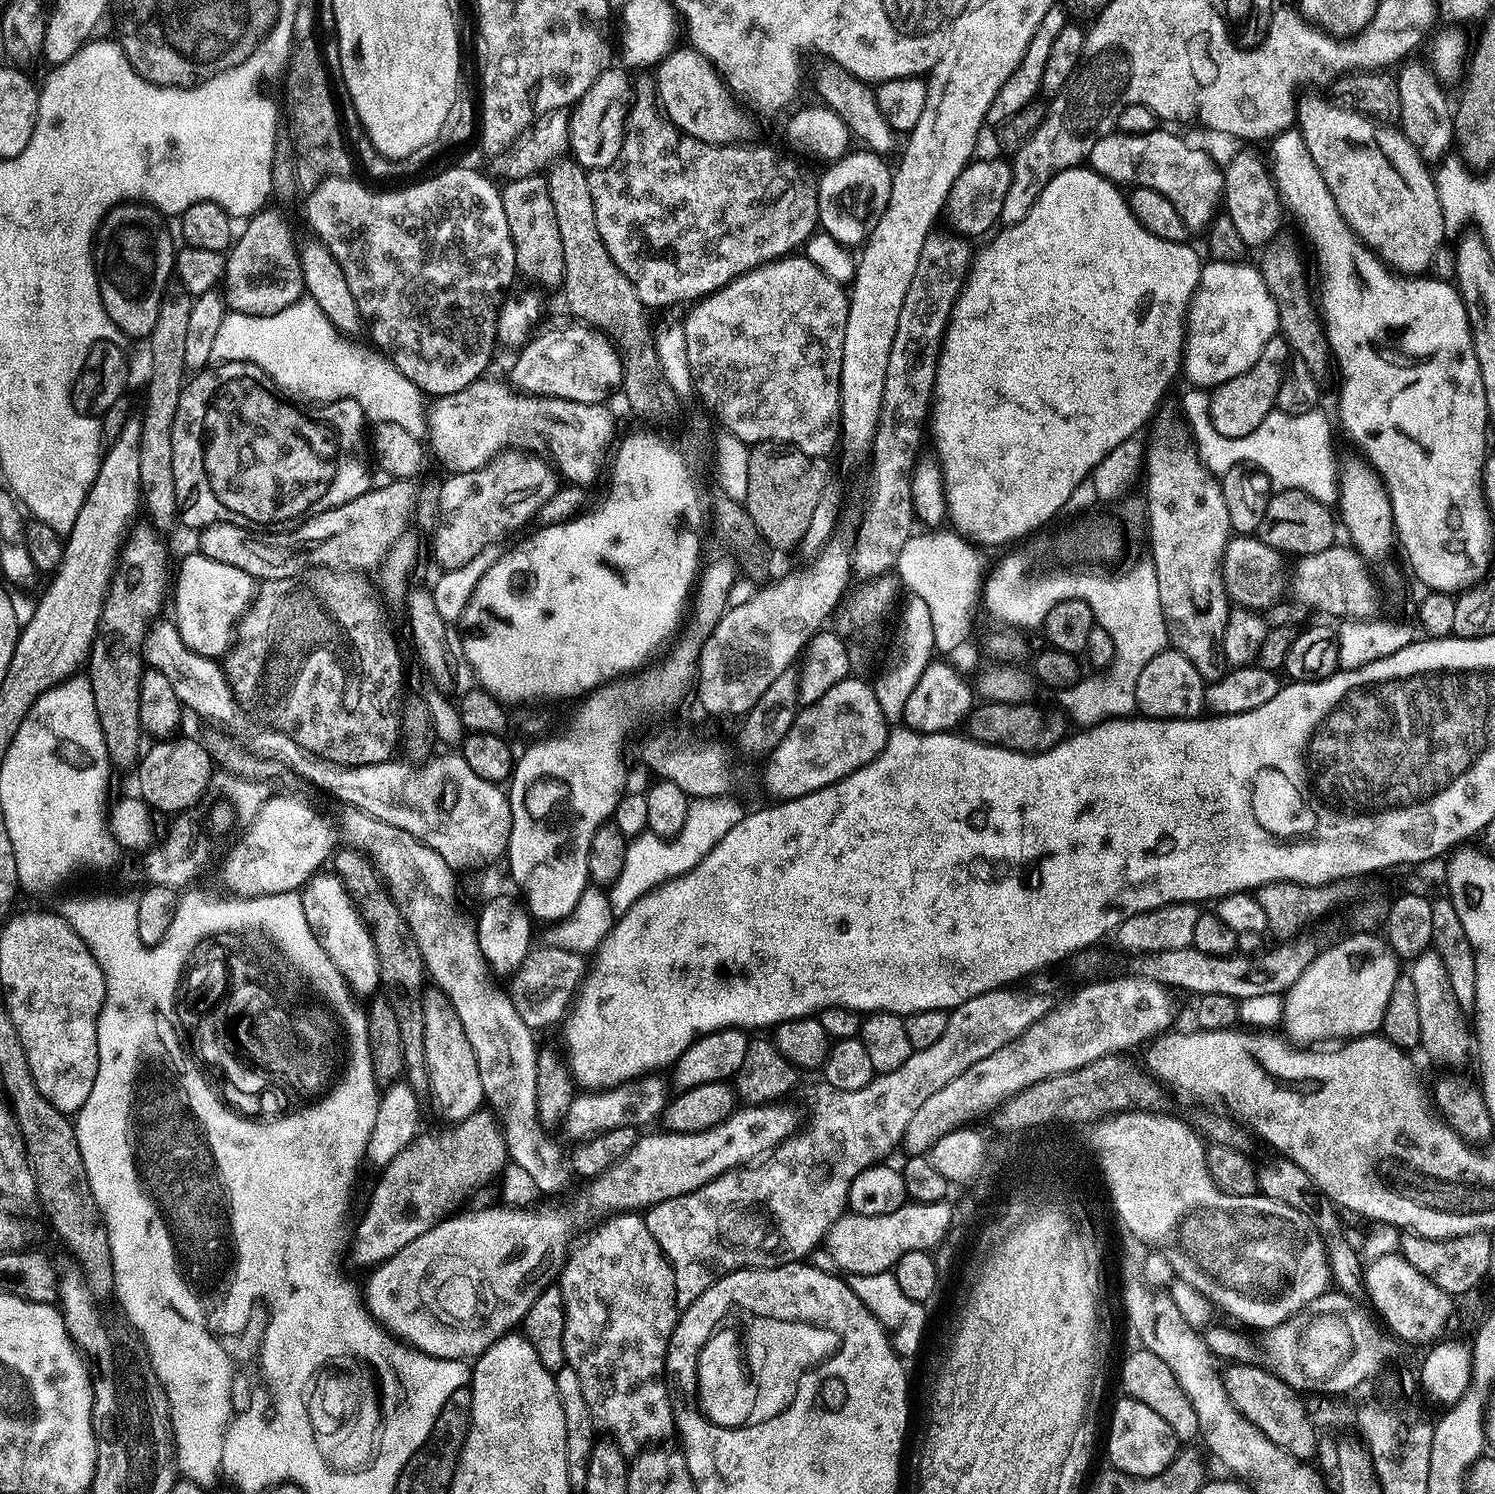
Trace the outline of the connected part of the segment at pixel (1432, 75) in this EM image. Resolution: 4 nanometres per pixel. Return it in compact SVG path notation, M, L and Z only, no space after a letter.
M1405 59L1394 72L1400 103L1398 128L1425 162L1438 162L1449 153L1448 146L1454 142L1454 108L1440 89L1442 84L1435 71L1425 61L1424 65L1416 59Z

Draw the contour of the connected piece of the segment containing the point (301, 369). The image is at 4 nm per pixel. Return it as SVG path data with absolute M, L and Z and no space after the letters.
M301 298L295 301L295 303L291 304L289 308L286 310L278 310L278 314L270 314L269 316L251 316L250 314L242 314L241 312L234 312L229 310L226 315L222 318L222 326L218 326L218 335L214 338L214 350L212 351L212 359L215 361L216 364L229 364L230 362L246 362L247 364L253 364L254 366L258 366L261 368L265 374L267 374L270 379L275 382L276 387L283 390L285 393L291 394L293 397L299 398L301 401L304 402L327 402L330 400L353 400L354 402L358 402L358 406L362 406L362 410L364 411L365 417L369 421L375 422L376 424L380 423L393 423L396 426L402 427L402 429L406 430L406 432L414 437L417 438L424 438L429 435L430 432L430 416L429 413L426 411L426 406L424 410L424 400L426 401L425 393L420 391L420 388L418 386L414 386L414 382L410 382L410 378L406 378L406 374L402 374L394 365L392 364L391 359L387 355L379 354L377 351L372 350L372 353L370 352L363 352L360 348L355 348L354 345L352 345L353 341L351 339L345 338L341 332L333 326L333 324L330 322L330 318L326 318L326 314L322 314L322 310L318 306L318 302L314 302L313 300L307 299L307 298Z

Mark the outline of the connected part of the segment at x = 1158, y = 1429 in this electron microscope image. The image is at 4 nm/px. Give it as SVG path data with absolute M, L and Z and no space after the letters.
M1120 1398L1112 1408L1112 1421L1108 1424L1108 1460L1113 1469L1131 1476L1162 1474L1176 1457L1178 1441L1174 1430L1150 1406L1137 1400Z

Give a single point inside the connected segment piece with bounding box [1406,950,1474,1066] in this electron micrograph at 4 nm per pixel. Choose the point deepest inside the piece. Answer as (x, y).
(1444, 1036)

